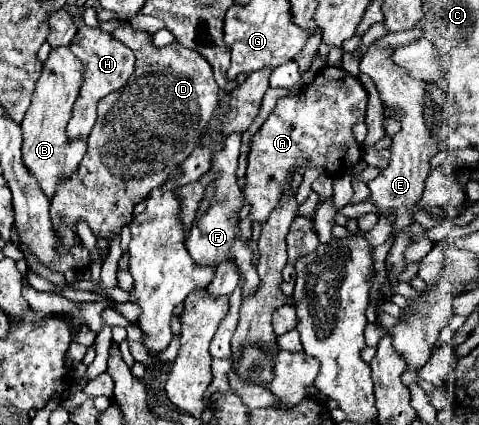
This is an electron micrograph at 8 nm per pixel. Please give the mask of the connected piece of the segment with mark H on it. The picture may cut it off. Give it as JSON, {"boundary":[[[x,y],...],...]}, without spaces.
{"boundary":[[[80,27],[78,33],[74,35],[72,43],[70,43],[74,55],[80,57],[80,61],[84,61],[86,65],[86,79],[84,79],[84,87],[80,91],[80,97],[74,105],[74,113],[72,119],[68,121],[66,133],[68,139],[80,139],[90,135],[94,123],[96,123],[96,105],[102,97],[106,97],[112,91],[118,91],[120,87],[126,85],[126,81],[130,79],[130,75],[134,73],[134,53],[120,41],[116,41],[112,35],[100,31],[100,29],[92,29],[92,27]]]}

